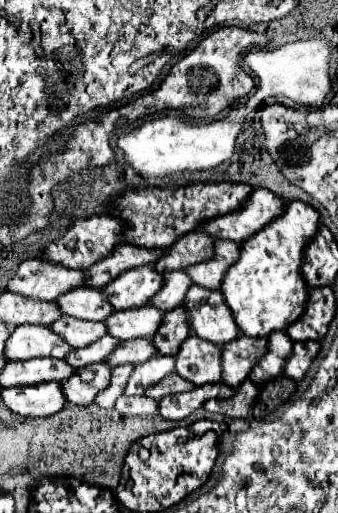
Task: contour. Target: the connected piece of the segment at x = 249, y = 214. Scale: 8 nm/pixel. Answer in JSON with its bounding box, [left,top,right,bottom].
[203,188,285,242]

